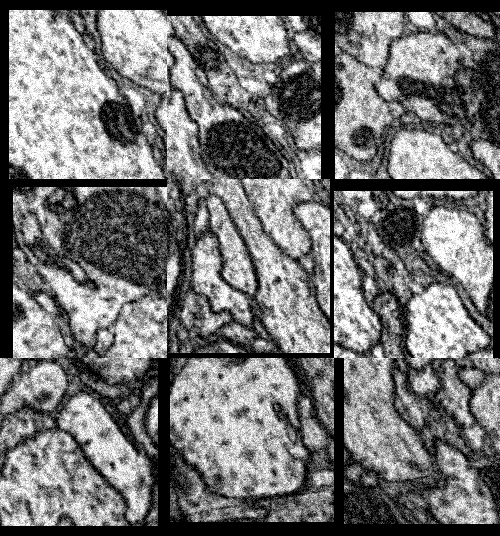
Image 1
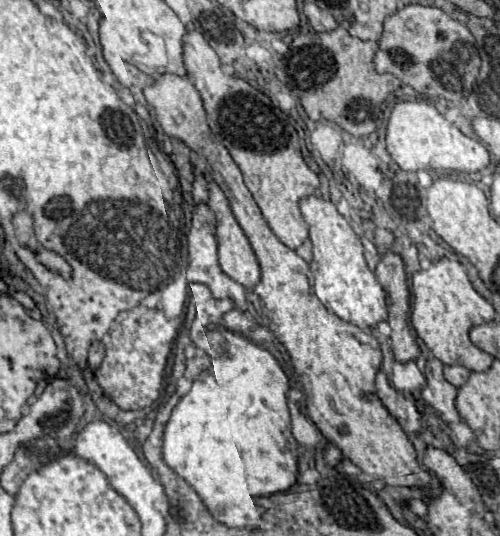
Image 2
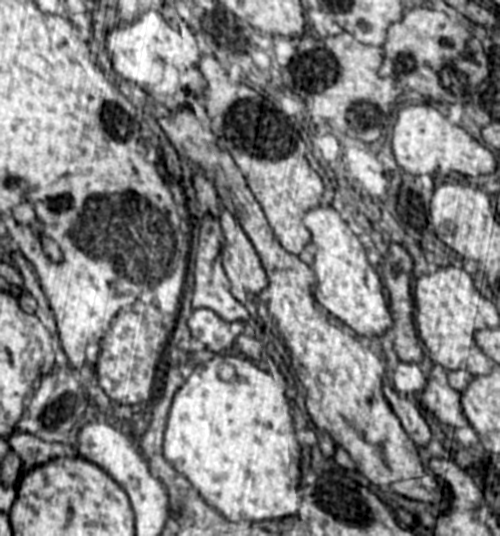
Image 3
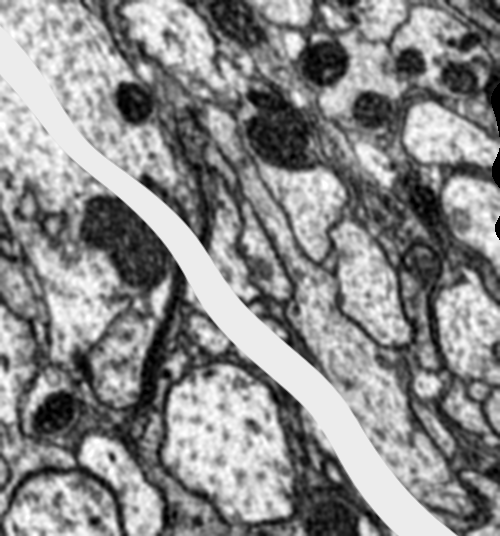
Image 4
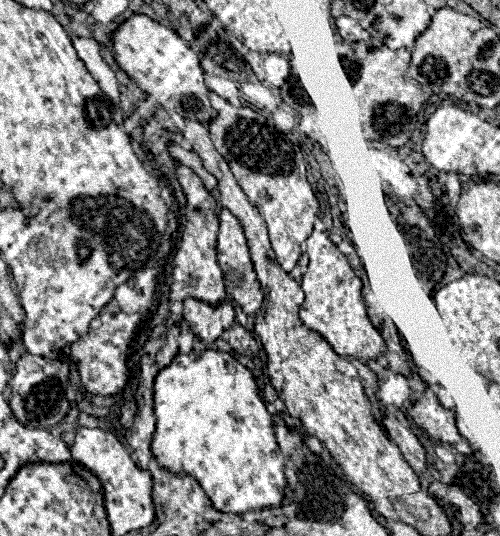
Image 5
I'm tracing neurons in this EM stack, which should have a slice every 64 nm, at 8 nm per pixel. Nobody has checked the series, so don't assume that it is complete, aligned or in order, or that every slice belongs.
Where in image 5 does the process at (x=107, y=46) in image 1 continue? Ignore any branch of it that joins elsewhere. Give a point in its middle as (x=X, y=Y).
(x=166, y=68)

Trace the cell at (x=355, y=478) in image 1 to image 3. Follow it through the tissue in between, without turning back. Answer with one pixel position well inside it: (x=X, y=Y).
(x=327, y=445)

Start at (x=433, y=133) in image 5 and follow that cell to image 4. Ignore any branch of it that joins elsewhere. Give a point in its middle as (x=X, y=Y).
(x=435, y=136)

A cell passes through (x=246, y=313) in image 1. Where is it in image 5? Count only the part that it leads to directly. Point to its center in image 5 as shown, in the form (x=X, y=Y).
(x=198, y=276)

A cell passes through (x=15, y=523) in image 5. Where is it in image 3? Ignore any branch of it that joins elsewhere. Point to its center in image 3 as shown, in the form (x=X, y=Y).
(x=68, y=504)

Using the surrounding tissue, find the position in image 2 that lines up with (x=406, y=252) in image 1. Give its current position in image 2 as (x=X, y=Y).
(x=408, y=225)

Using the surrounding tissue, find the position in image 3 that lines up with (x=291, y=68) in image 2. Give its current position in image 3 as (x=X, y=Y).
(x=294, y=72)

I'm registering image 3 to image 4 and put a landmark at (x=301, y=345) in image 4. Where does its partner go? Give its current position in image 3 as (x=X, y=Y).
(x=278, y=338)

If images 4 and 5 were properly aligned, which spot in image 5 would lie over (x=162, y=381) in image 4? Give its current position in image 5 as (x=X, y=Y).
(x=151, y=370)

